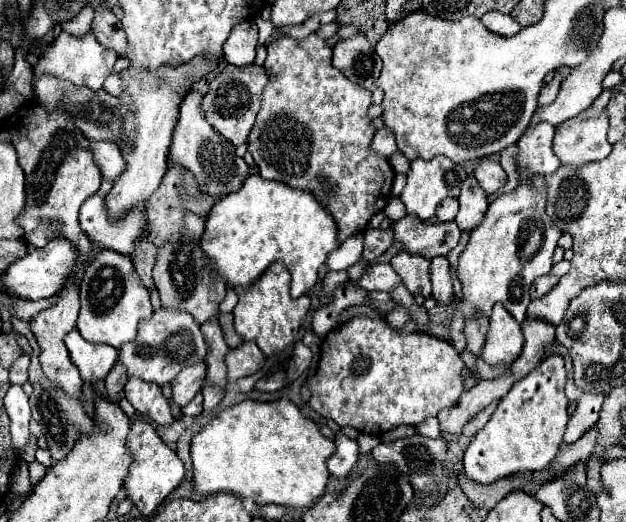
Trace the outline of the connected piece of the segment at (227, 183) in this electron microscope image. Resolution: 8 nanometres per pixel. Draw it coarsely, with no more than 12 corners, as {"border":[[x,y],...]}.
{"border":[[189,90],[179,106],[171,158],[205,194],[243,186],[249,166],[221,138]]}

